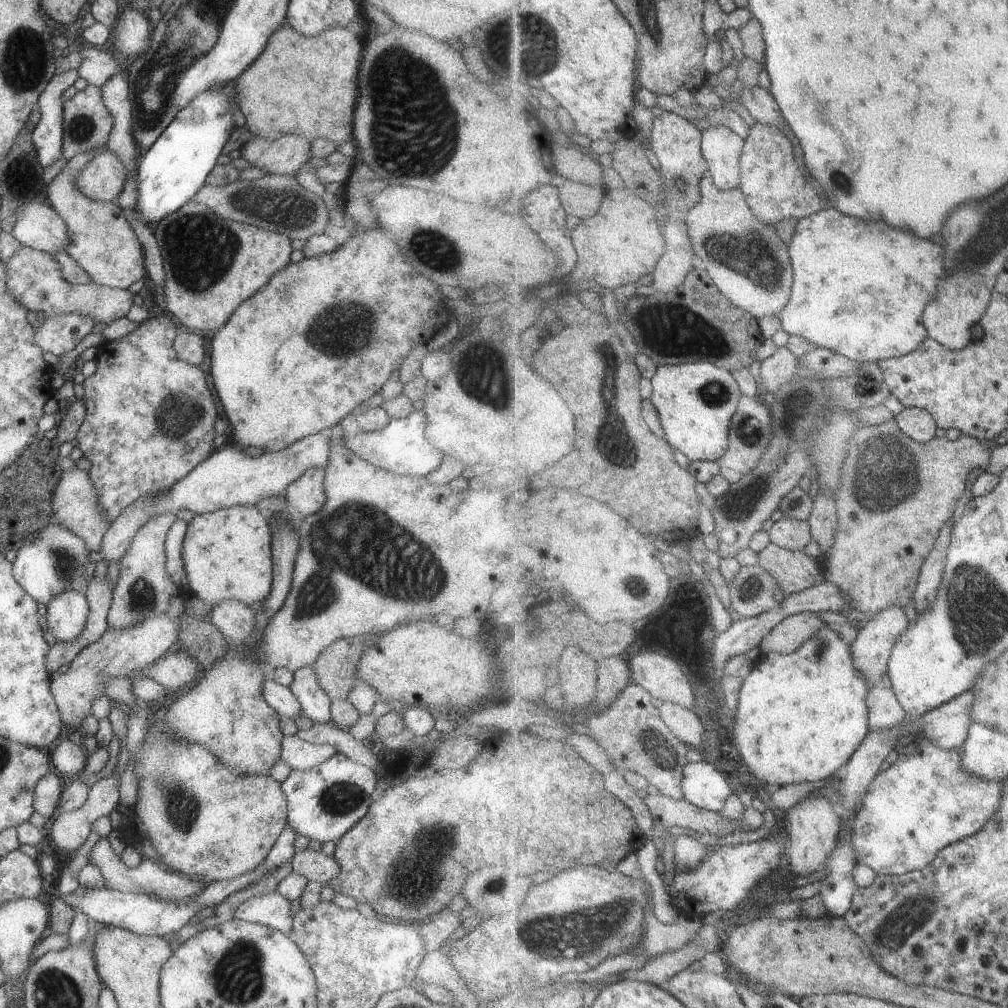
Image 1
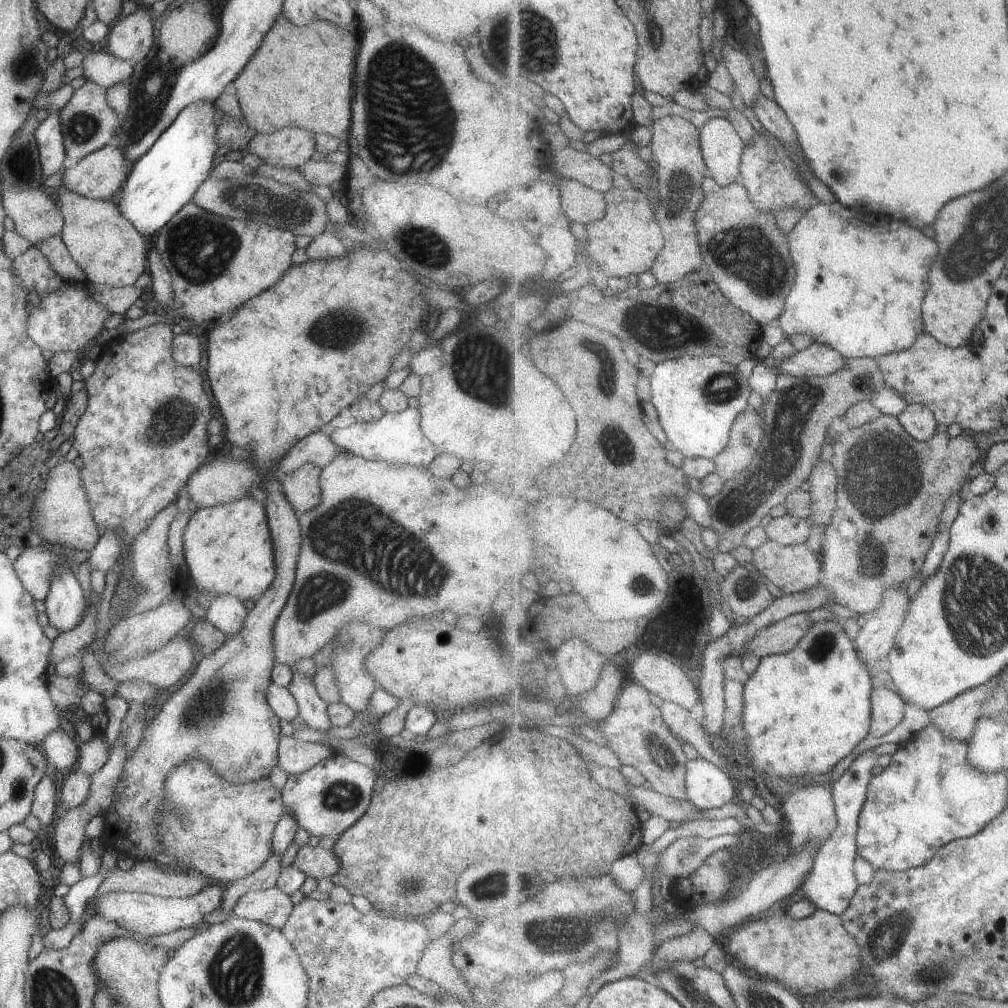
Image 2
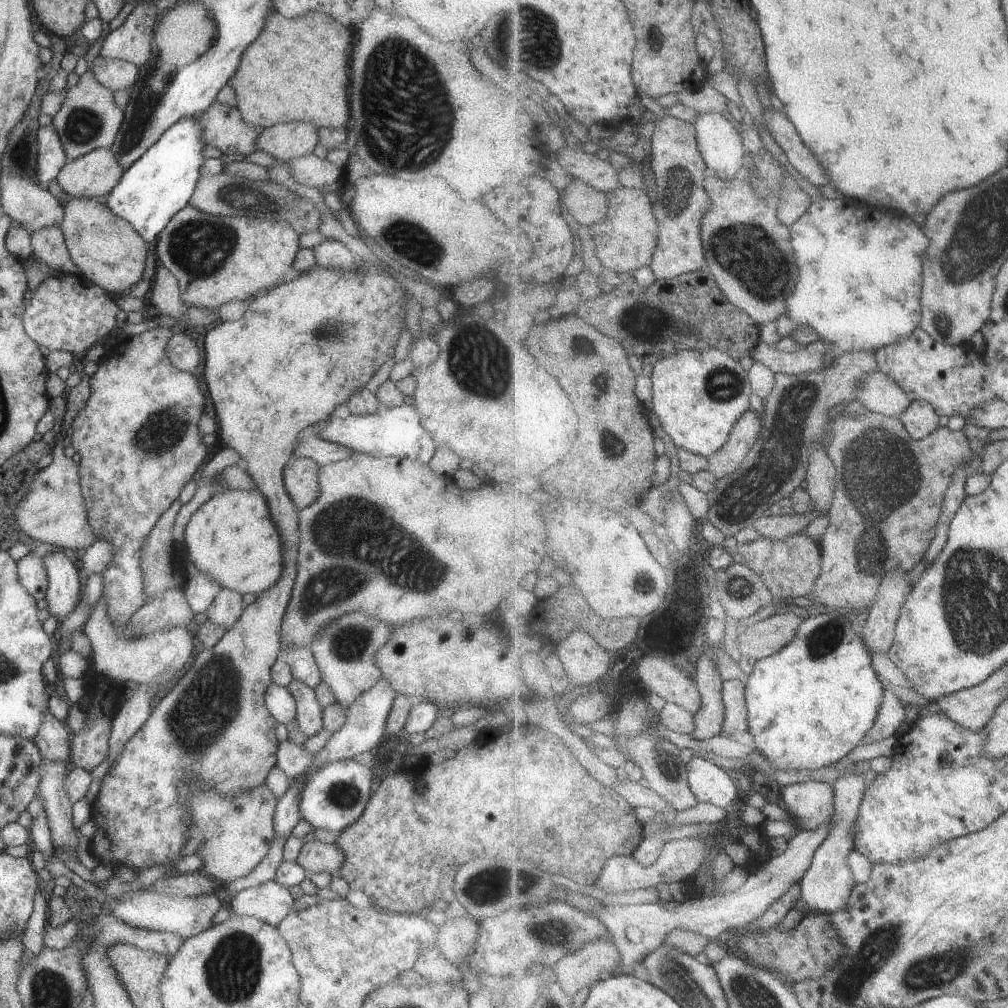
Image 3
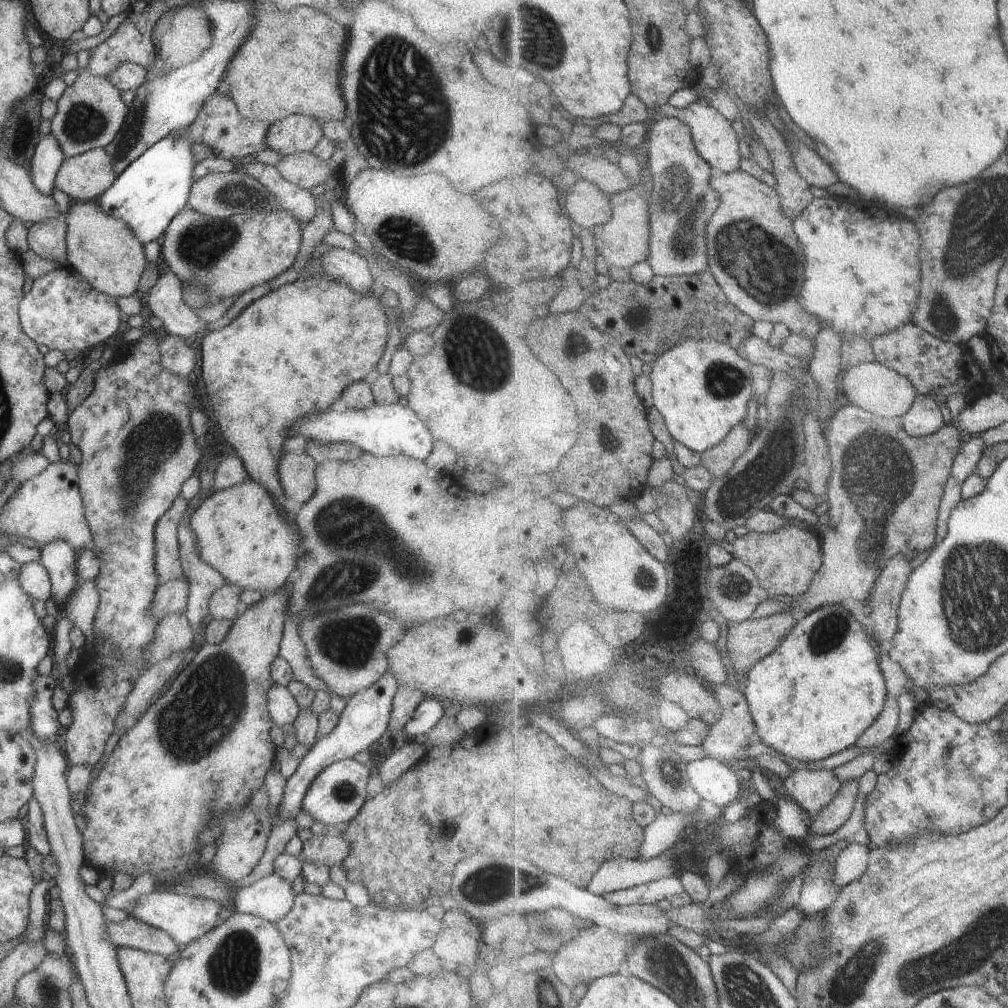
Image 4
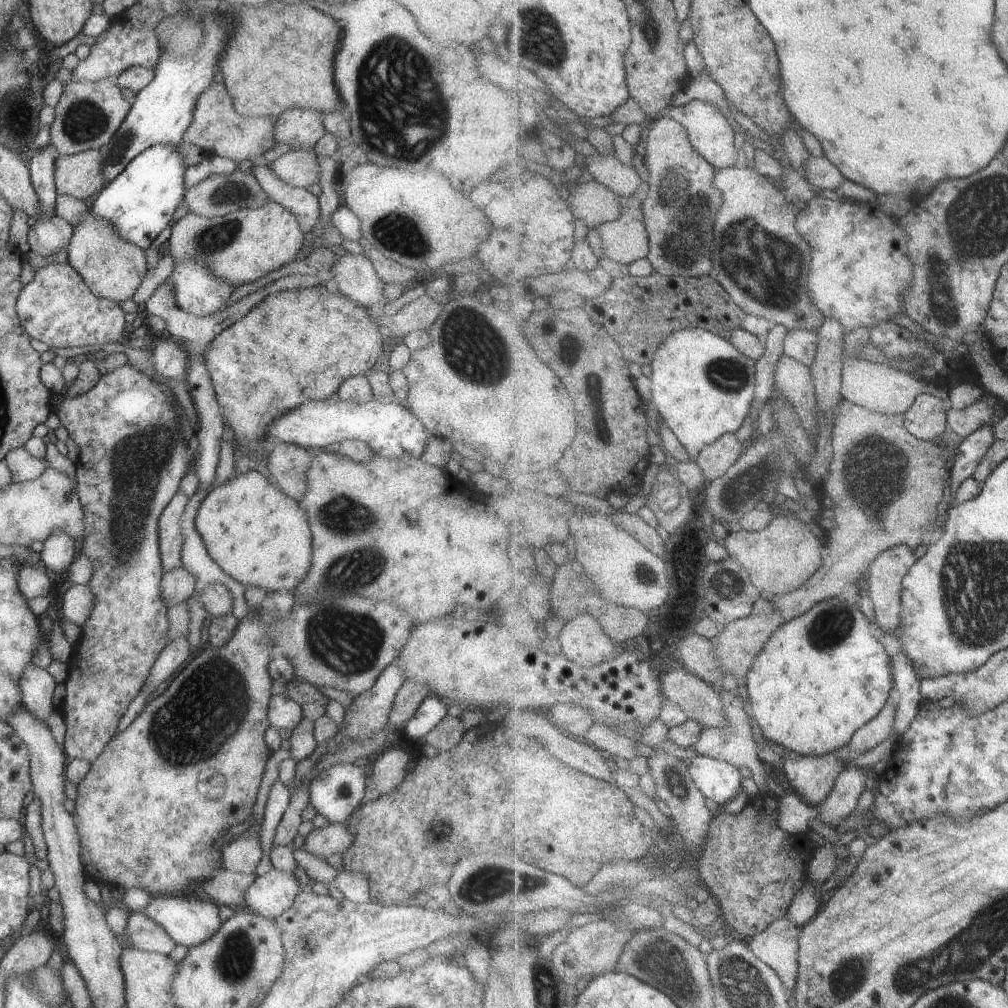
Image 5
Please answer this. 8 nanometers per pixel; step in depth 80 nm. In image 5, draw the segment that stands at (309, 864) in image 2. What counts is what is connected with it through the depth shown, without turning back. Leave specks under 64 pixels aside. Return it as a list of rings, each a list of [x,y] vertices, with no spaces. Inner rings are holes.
[[[329,823],[323,828],[313,828],[304,838],[301,848],[309,854],[326,859],[332,852],[342,854],[352,840],[353,835],[347,832],[345,824]]]

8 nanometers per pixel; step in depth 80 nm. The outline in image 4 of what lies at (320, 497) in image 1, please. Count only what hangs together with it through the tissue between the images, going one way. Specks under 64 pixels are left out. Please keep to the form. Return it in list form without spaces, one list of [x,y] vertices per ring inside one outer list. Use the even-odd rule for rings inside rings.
[[[286,452],[278,462],[278,479],[284,492],[284,498],[303,504],[314,493],[316,462],[305,452],[293,454]]]

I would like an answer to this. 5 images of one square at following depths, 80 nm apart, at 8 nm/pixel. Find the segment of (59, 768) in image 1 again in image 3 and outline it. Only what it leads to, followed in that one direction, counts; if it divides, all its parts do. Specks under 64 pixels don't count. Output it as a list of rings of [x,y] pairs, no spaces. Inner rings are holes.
[[[48,708],[44,711],[44,718],[31,739],[45,761],[60,762],[68,765],[70,756],[70,735],[65,724],[57,721]]]

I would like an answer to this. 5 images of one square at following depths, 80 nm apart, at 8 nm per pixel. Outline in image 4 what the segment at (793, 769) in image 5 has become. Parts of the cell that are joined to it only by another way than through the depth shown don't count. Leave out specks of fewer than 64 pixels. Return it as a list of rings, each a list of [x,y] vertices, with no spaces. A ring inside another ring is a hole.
[[[795,769],[784,781],[787,792],[785,796],[793,799],[809,813],[810,823],[833,802],[842,785],[832,770]]]

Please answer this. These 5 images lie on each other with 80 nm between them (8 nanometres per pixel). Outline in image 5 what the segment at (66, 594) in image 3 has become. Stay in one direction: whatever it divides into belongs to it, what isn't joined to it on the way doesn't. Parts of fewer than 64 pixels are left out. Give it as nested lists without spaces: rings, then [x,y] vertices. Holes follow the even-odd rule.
[[[52,529],[51,534],[42,542],[39,553],[40,562],[48,572],[61,575],[72,563],[77,553],[77,542],[62,530]]]

